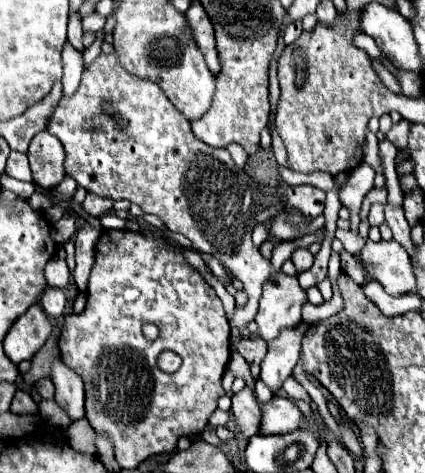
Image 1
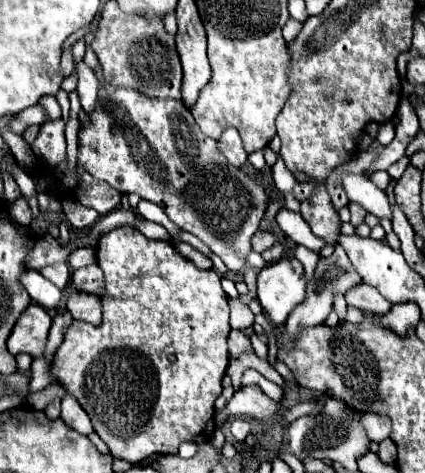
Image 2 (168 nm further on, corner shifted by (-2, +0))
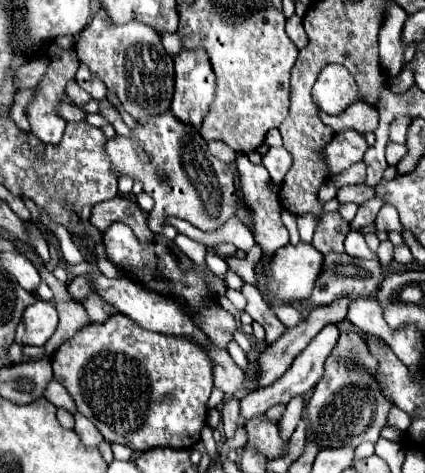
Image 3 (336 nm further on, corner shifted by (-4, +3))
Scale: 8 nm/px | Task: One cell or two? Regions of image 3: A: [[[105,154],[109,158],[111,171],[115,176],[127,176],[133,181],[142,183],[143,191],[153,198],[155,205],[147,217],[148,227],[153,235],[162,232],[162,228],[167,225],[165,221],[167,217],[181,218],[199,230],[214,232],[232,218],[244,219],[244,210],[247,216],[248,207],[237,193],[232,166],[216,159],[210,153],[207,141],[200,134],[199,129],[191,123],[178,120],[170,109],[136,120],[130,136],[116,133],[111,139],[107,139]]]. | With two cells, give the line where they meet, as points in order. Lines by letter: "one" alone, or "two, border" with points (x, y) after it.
A: one

